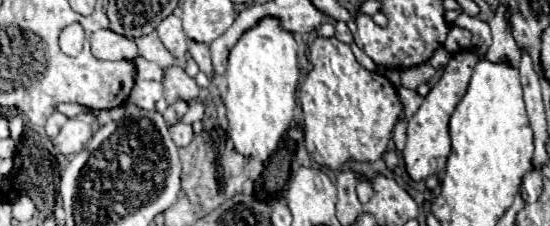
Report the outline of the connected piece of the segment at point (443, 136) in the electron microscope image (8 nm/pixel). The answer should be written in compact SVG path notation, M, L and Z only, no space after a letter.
M461 50L455 52L447 64L447 68L443 70L439 82L435 82L429 90L429 94L425 96L423 104L419 106L419 110L415 112L415 116L409 120L407 126L407 144L403 148L403 158L405 158L405 166L409 176L419 182L425 180L429 174L441 174L445 170L447 164L447 156L451 152L451 138L449 135L449 119L455 106L459 104L459 100L465 96L471 74L475 64L479 62L479 56L473 50Z

